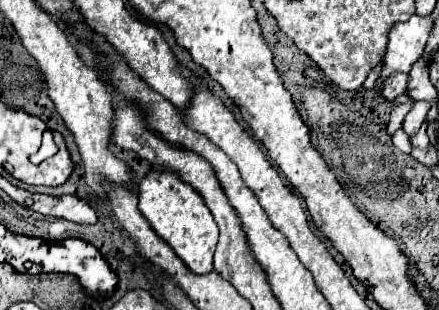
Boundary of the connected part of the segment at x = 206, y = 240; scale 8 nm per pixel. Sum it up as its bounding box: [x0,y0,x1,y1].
[139,171,219,275]

